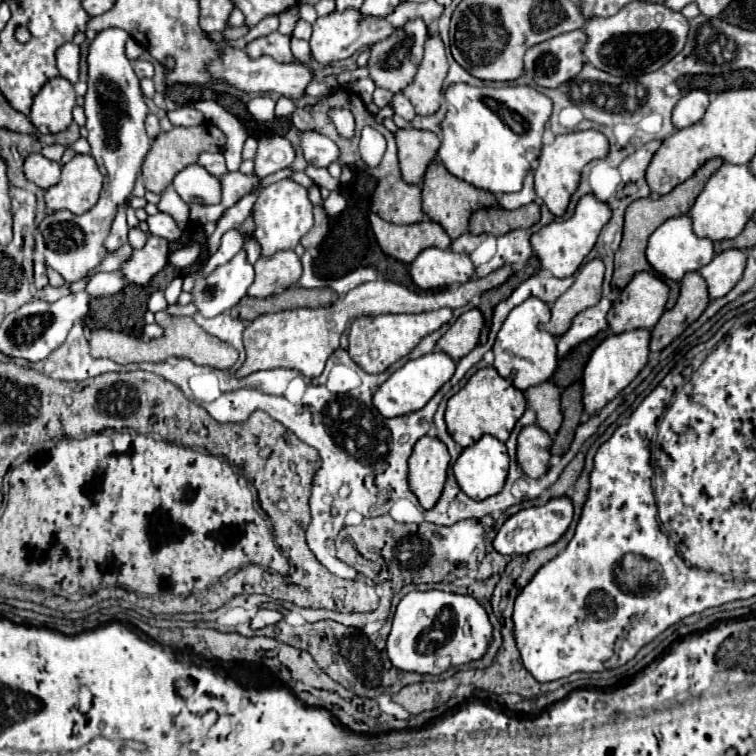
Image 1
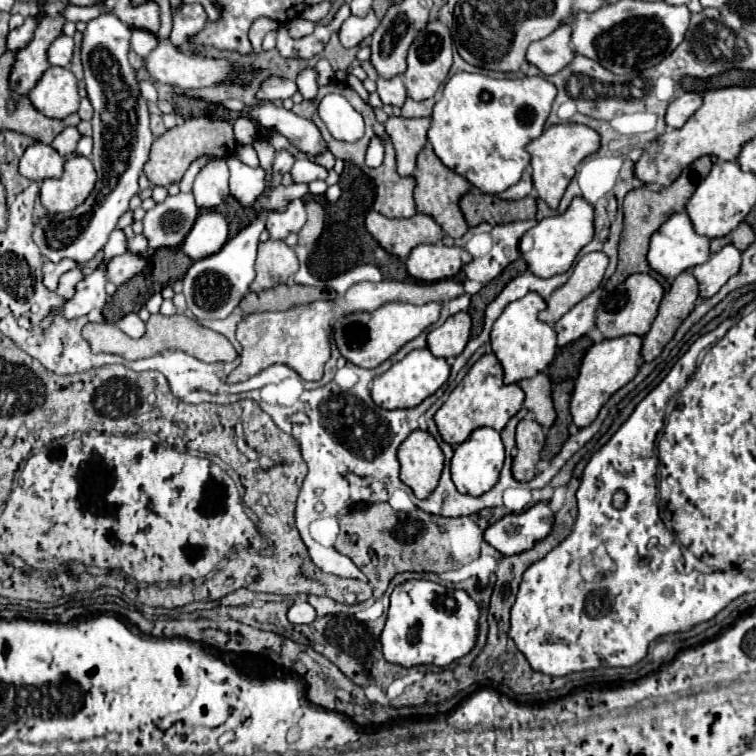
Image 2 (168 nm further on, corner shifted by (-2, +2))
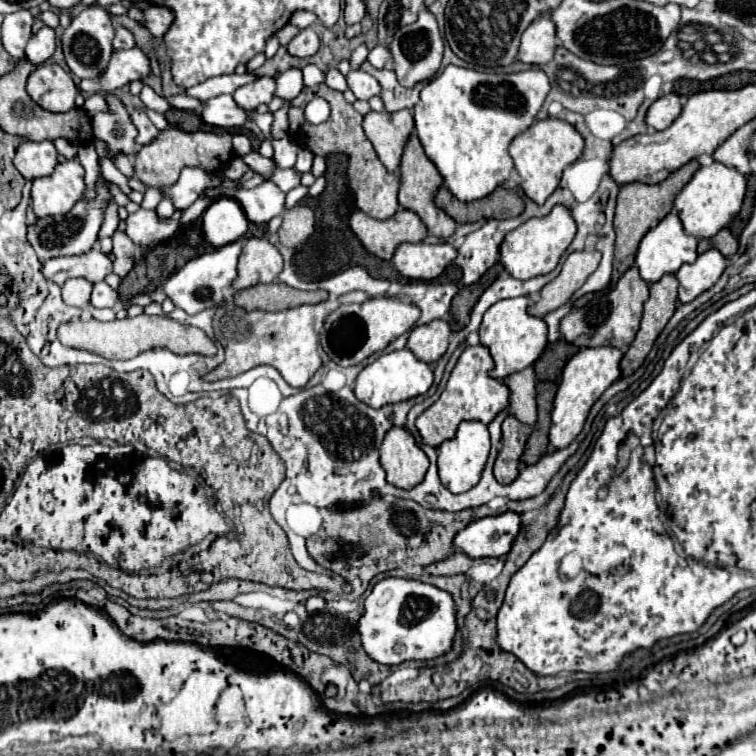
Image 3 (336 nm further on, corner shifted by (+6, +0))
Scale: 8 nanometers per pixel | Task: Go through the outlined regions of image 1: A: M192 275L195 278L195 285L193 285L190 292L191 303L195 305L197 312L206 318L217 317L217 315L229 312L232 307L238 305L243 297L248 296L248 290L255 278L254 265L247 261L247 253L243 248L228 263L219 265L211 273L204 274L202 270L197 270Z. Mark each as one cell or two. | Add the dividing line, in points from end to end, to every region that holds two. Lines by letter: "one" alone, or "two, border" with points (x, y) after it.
A: one

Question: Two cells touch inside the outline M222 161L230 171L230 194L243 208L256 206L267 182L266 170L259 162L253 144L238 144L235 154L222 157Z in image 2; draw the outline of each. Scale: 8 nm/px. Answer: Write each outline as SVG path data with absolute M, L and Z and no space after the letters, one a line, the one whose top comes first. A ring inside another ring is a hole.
M238 144L235 154L238 156L239 160L243 161L245 165L251 166L251 168L255 168L260 165L259 156L256 149L253 148L253 144Z
M236 154L222 157L222 161L230 171L230 194L243 208L256 206L257 198L267 187L266 170L262 164L251 168L239 160Z

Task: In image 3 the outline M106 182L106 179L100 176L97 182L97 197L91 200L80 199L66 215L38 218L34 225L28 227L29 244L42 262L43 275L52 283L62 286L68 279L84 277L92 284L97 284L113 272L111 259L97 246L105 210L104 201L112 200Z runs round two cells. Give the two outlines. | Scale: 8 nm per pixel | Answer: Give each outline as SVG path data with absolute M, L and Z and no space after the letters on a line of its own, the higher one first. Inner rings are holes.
M100 176L97 182L97 197L91 200L80 199L66 215L38 218L34 225L28 227L27 239L40 262L48 261L52 257L84 255L97 247L98 232L105 210L104 201L112 200L106 182L106 179Z
M98 246L84 255L52 257L42 262L43 275L59 286L64 285L68 279L77 277L84 277L92 284L97 284L112 272L111 259Z

